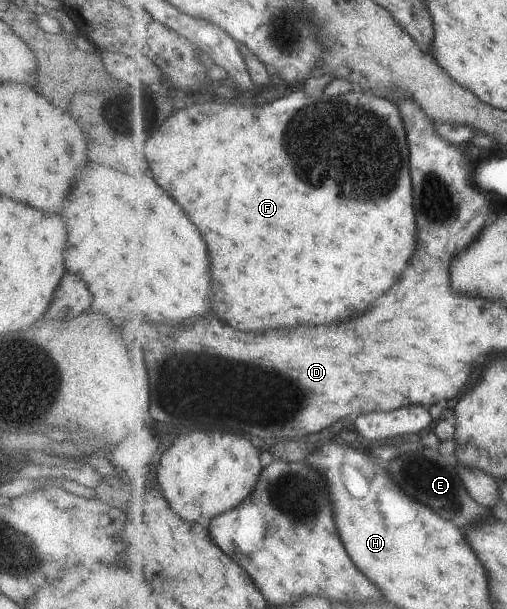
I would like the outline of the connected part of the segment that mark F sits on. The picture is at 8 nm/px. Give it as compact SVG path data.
M293 88L294 94L282 98L282 100L275 100L271 104L258 105L255 107L244 106L244 104L224 104L220 102L208 102L202 104L194 104L188 106L186 110L181 109L178 114L174 114L146 144L146 154L150 156L150 164L154 170L154 176L158 180L158 184L162 184L162 188L166 188L184 208L186 212L190 212L192 220L202 228L202 234L206 236L206 242L210 244L210 256L214 256L214 308L218 310L218 314L222 316L224 322L232 324L234 328L242 328L242 330L264 330L264 328L294 328L294 326L318 326L318 324L334 324L334 322L344 322L356 316L362 316L366 310L374 308L378 304L378 300L392 288L392 272L394 270L406 270L410 266L410 260L416 252L418 246L418 216L416 216L416 200L414 200L414 181L413 181L413 166L411 163L411 146L409 143L409 132L403 117L401 106L396 104L390 98L379 96L372 96L366 92L349 92L343 95L338 95L334 100L326 100L326 98L314 98L310 94L306 94L304 90L296 92Z

